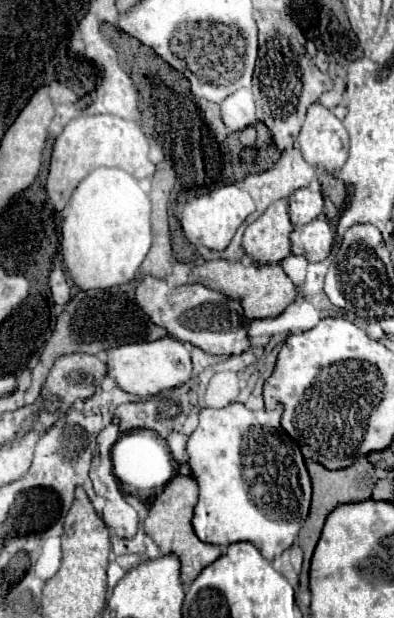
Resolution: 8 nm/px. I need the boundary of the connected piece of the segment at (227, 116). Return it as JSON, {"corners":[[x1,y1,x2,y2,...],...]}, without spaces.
{"corners":[[241,89,221,103,221,119,229,131,243,131,257,121,251,89]]}

